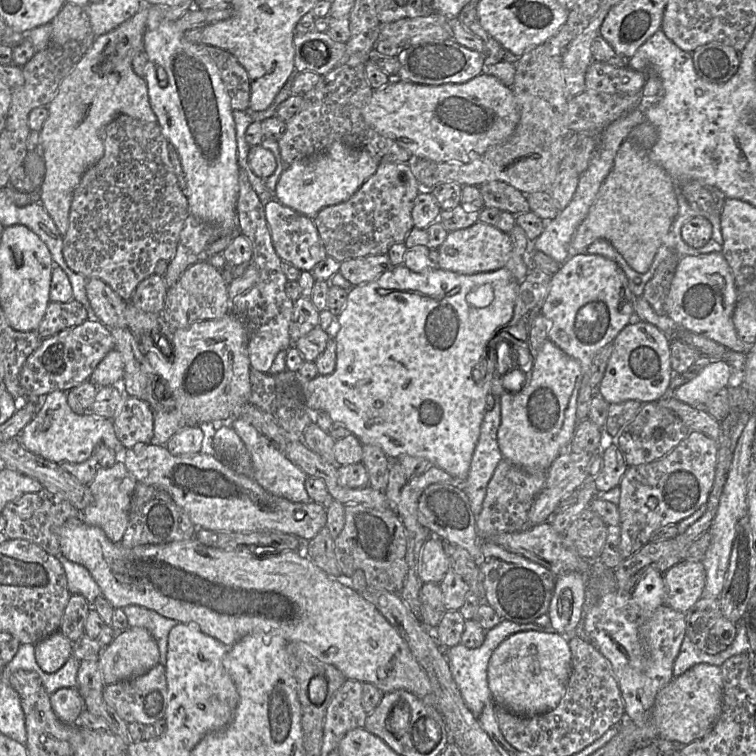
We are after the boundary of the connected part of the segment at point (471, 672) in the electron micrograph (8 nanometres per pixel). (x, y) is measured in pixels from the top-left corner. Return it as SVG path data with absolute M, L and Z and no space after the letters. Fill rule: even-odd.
M548 614L540 616L534 621L534 623L522 625L502 619L502 621L494 628L486 631L483 644L476 649L469 649L461 644L451 648L443 648L445 650L445 656L448 661L451 674L460 690L461 696L468 709L476 718L480 716L483 709L487 705L493 703L488 685L488 664L493 652L505 639L511 635L525 631L548 633L555 632Z

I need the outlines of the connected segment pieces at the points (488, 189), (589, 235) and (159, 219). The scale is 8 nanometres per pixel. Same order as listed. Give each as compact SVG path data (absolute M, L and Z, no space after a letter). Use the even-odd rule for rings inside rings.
M491 181L478 188L486 208L496 208L514 216L530 211L526 197L504 182Z
M626 139L582 223L575 231L571 255L586 252L589 245L605 239L638 273L646 273L678 214L675 186L669 174L649 158L648 151Z
M126 114L118 115L103 131L105 152L103 157L93 166L89 167L82 175L80 183L73 193L69 213L69 225L63 236L63 257L70 269L81 274L86 279L98 278L108 284L122 299L130 301L138 284L145 278L155 273L155 268L160 260L170 261L174 256L180 233L184 227L189 213L188 200L179 186L177 176L169 155L169 141L165 138L157 122L148 123L135 119Z

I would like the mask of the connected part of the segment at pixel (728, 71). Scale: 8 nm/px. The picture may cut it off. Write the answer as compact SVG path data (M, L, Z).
M720 42L697 47L692 54L697 75L707 82L725 83L738 71L740 52Z

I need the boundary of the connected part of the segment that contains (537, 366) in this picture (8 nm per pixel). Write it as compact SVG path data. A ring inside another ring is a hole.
M547 339L536 351L535 362L520 390L505 388L500 396L501 425L498 430L498 445L504 459L527 472L548 471L554 460L568 451L578 426L577 399L582 383L580 363L567 355L555 343Z

